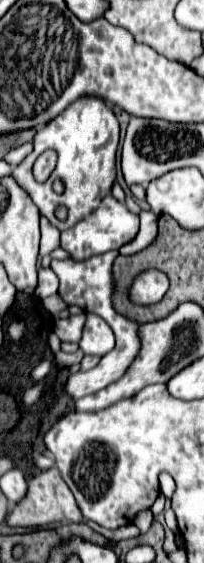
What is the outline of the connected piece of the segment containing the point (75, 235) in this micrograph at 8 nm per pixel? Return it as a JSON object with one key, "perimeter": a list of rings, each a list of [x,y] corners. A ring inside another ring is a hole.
{"perimeter":[[[111,194],[101,200],[101,206],[77,226],[61,232],[61,248],[67,250],[75,260],[87,260],[95,254],[103,254],[109,250],[119,250],[123,244],[131,242],[139,230],[139,216],[131,214],[125,204],[117,202]]]}

